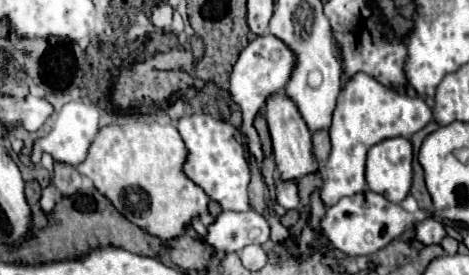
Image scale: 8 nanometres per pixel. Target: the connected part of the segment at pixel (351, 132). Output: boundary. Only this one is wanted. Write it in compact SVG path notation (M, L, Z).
M357 73L349 79L339 95L337 109L333 113L331 145L333 151L325 163L327 181L321 187L321 199L325 207L335 205L339 197L355 195L365 189L365 157L367 151L389 137L411 137L431 121L431 109L421 97L407 97L391 87L379 85L373 77Z

